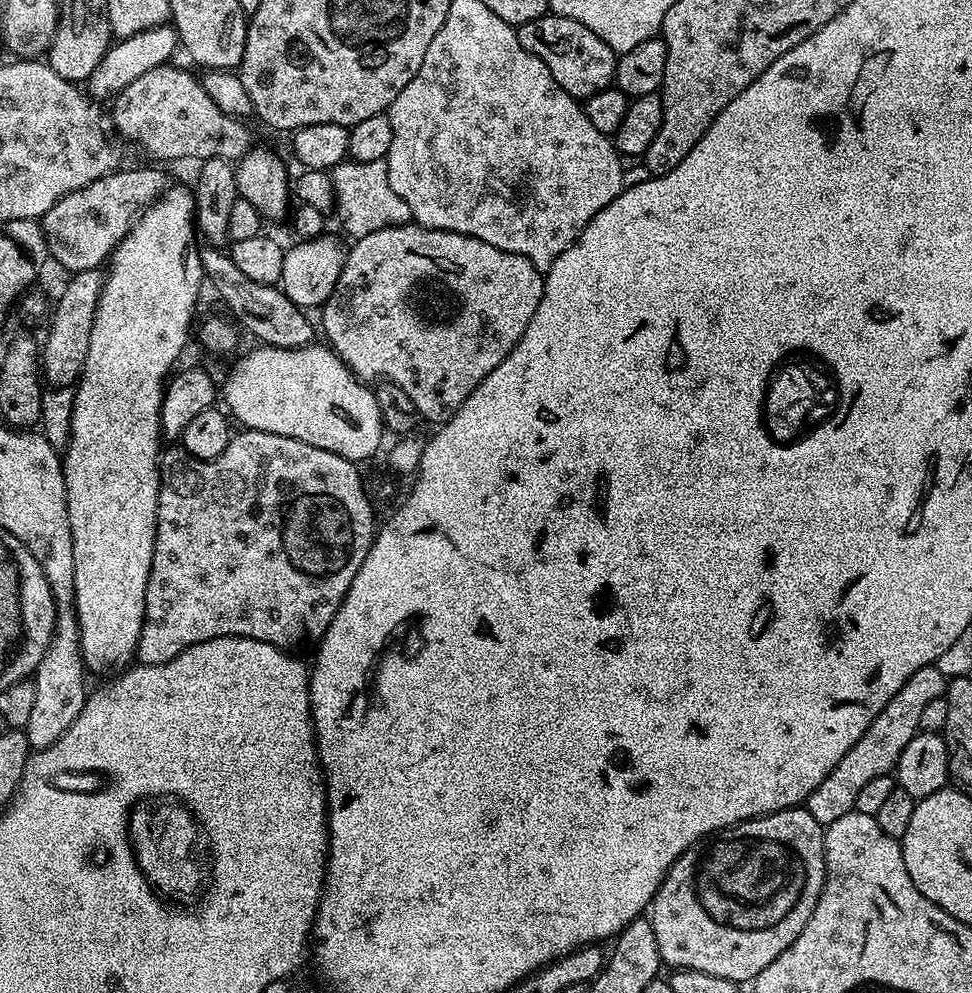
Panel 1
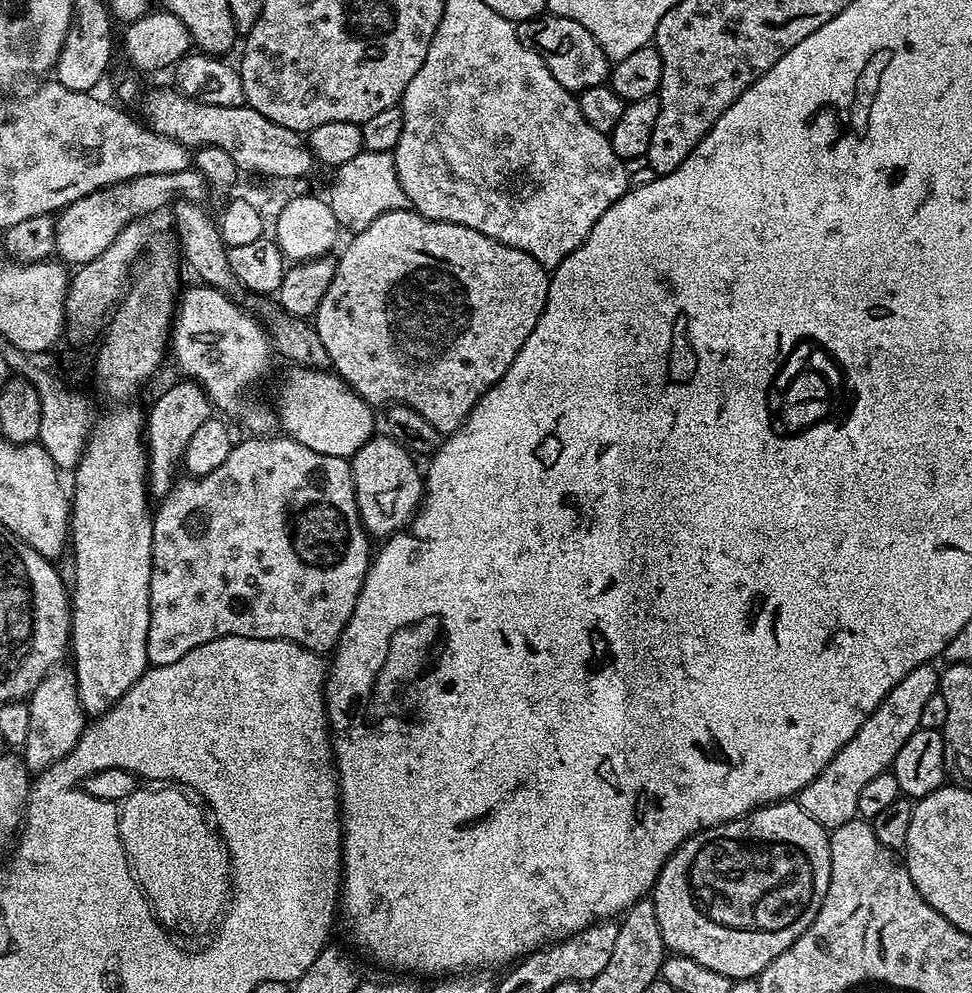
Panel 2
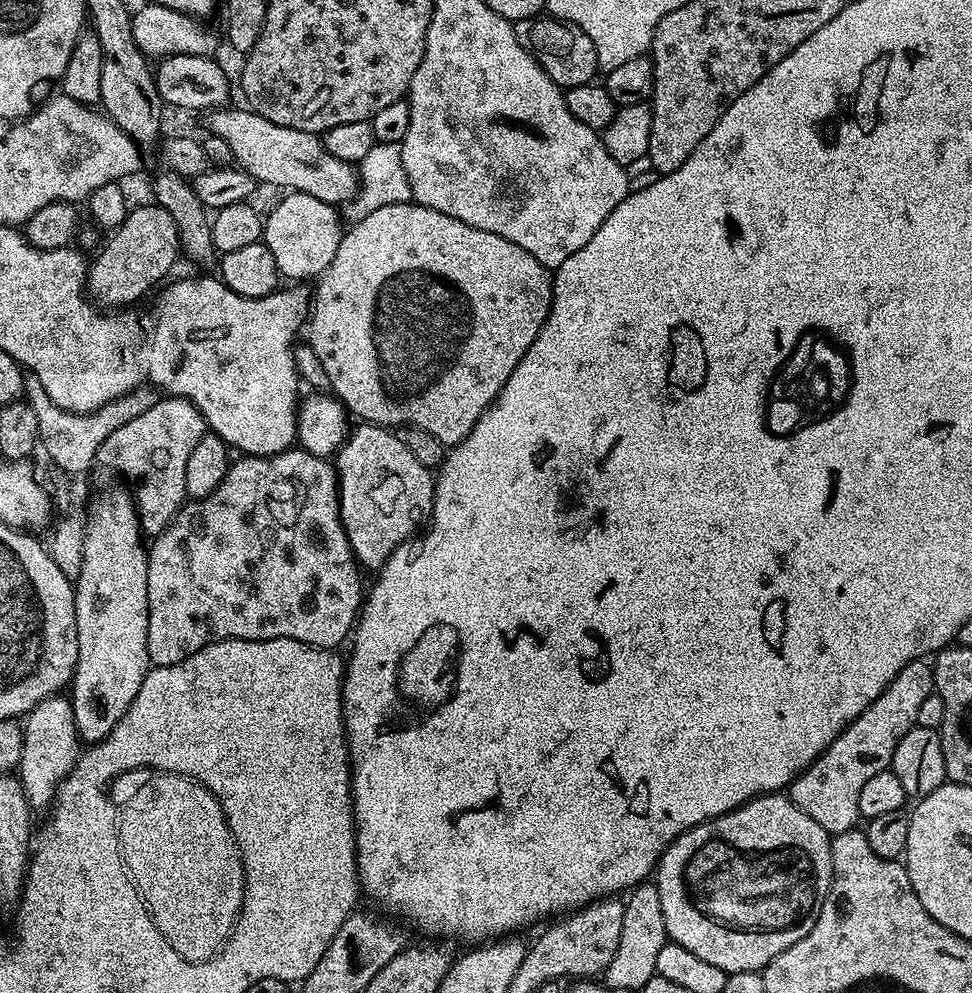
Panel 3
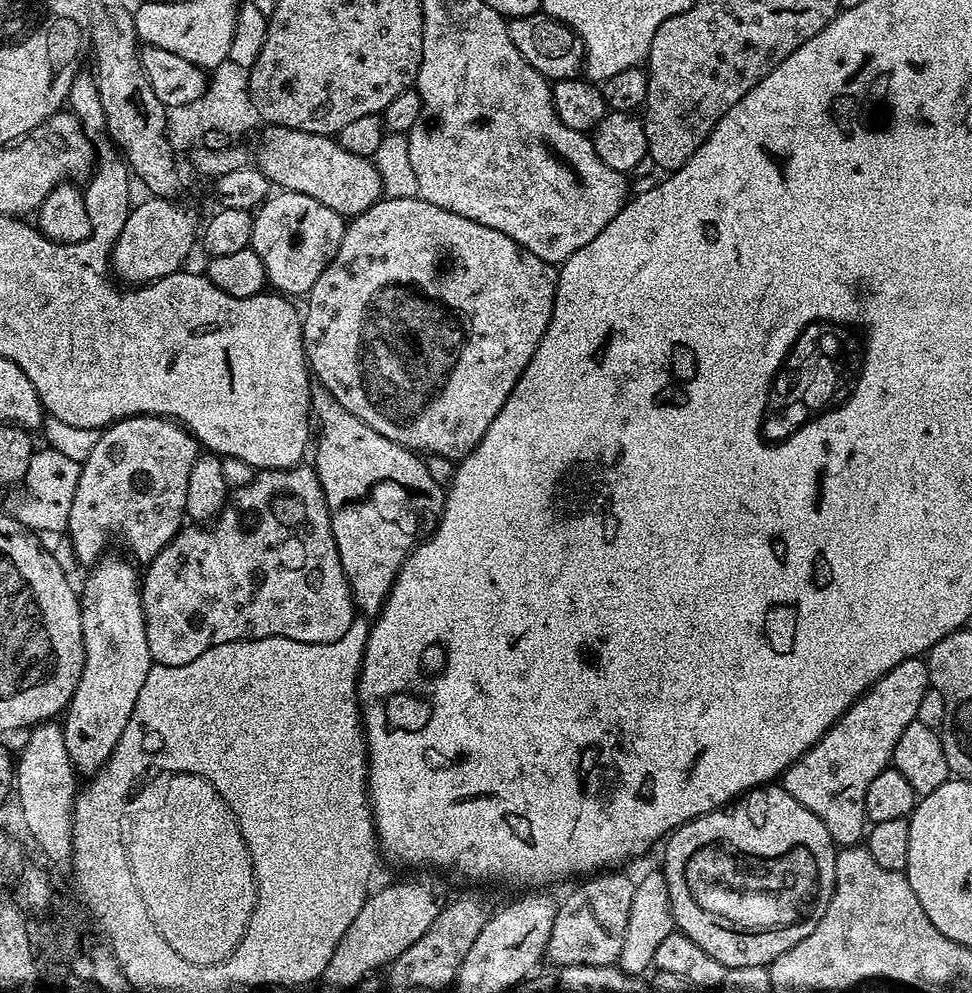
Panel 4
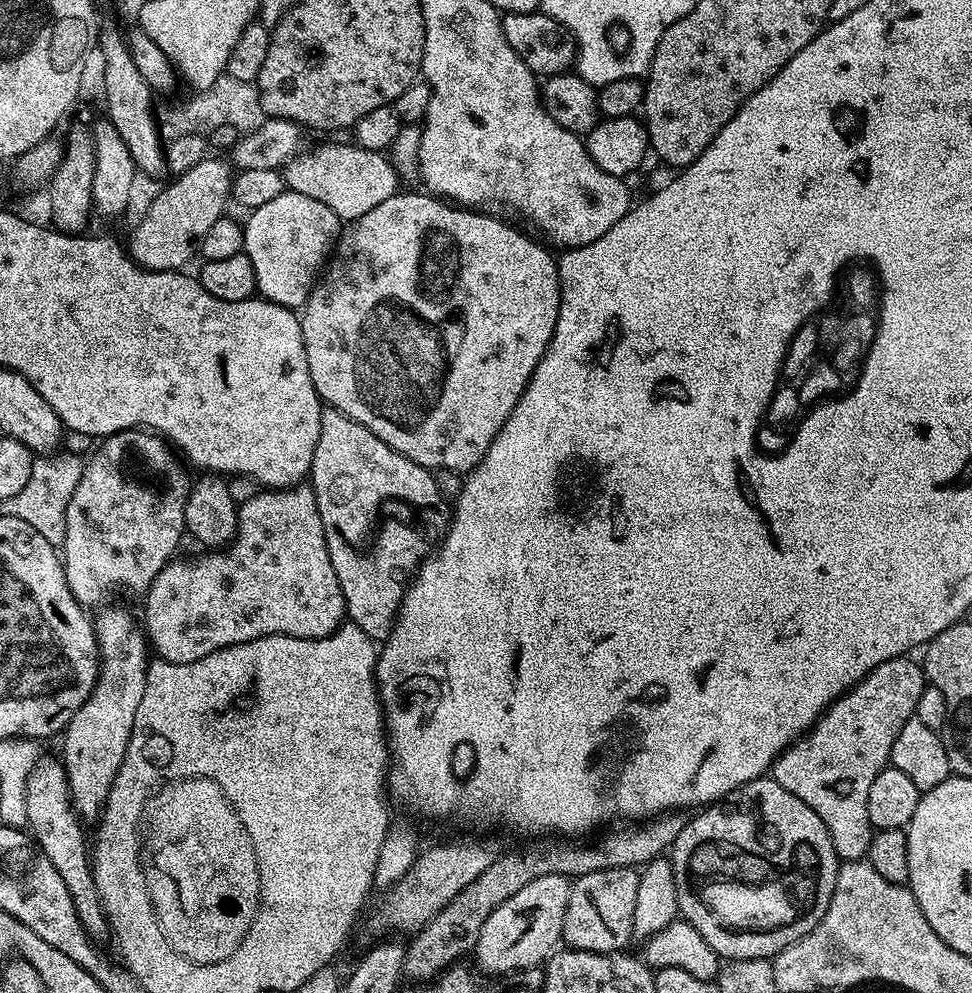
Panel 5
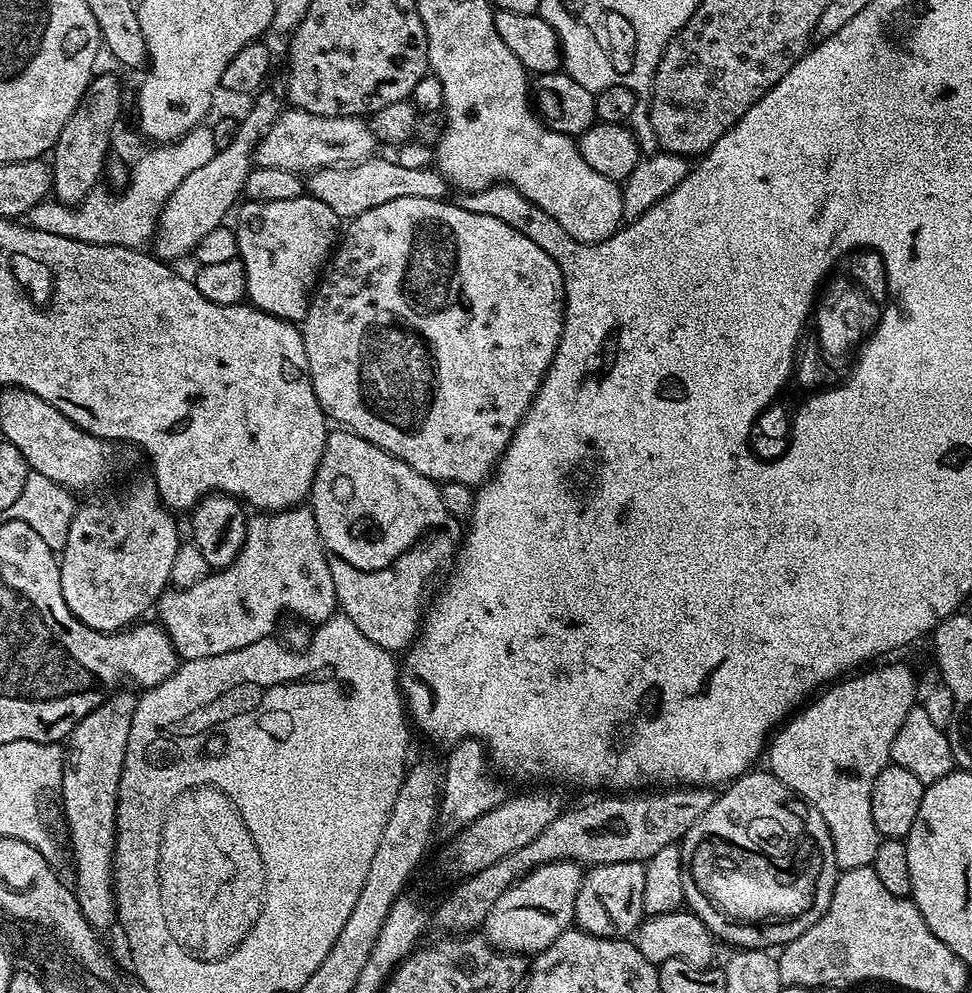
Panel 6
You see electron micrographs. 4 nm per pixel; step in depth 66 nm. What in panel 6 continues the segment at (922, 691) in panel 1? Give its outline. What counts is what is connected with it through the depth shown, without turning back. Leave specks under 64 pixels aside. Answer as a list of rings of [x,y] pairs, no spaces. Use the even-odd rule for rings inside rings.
[[[883,664],[864,670],[869,672],[849,675],[821,691],[771,737],[766,748],[767,771],[822,814],[822,822],[826,822],[834,842],[834,858],[840,870],[867,868],[874,862],[874,854],[878,854],[882,837],[874,826],[874,814],[870,814],[874,782],[891,761],[894,738],[902,727],[902,721],[918,704],[915,674],[904,664]]]

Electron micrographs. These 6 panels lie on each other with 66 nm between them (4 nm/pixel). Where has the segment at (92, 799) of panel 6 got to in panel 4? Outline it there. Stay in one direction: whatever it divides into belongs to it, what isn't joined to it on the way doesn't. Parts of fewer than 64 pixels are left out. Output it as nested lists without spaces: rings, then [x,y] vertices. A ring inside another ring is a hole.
[[[101,556],[91,565],[84,592],[82,588],[79,593],[84,666],[78,690],[63,713],[62,727],[72,764],[80,774],[95,774],[114,754],[154,663],[146,646],[142,576],[131,559],[121,556]]]

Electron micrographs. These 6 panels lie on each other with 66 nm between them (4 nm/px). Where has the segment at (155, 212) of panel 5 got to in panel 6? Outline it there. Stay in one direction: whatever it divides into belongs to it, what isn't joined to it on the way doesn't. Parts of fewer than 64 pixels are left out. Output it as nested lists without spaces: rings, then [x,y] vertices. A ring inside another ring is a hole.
[[[264,90],[255,97],[256,100],[248,108],[244,121],[239,121],[234,142],[230,146],[216,149],[214,158],[206,162],[206,166],[198,166],[194,174],[182,178],[182,186],[174,190],[174,194],[165,202],[164,209],[160,211],[160,221],[156,223],[156,235],[154,256],[160,262],[176,262],[183,256],[191,257],[195,253],[198,242],[209,230],[221,227],[228,216],[228,211],[237,207],[241,199],[246,178],[254,167],[254,153],[258,142],[274,126],[274,122],[280,117],[282,105],[274,93]]]

